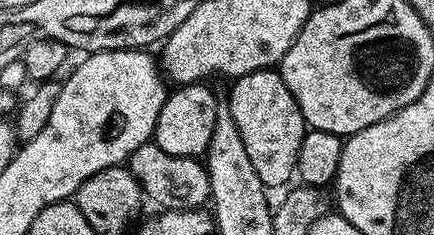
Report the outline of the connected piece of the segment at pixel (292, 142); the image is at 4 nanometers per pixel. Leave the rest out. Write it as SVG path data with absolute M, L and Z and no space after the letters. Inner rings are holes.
M279 71L251 72L235 77L231 84L226 103L234 118L234 126L238 126L238 134L242 134L246 154L250 154L254 170L258 170L258 178L262 178L269 189L293 179L298 146L302 146L306 125L298 110L298 102L294 102L294 94L286 90L286 82L282 82Z

